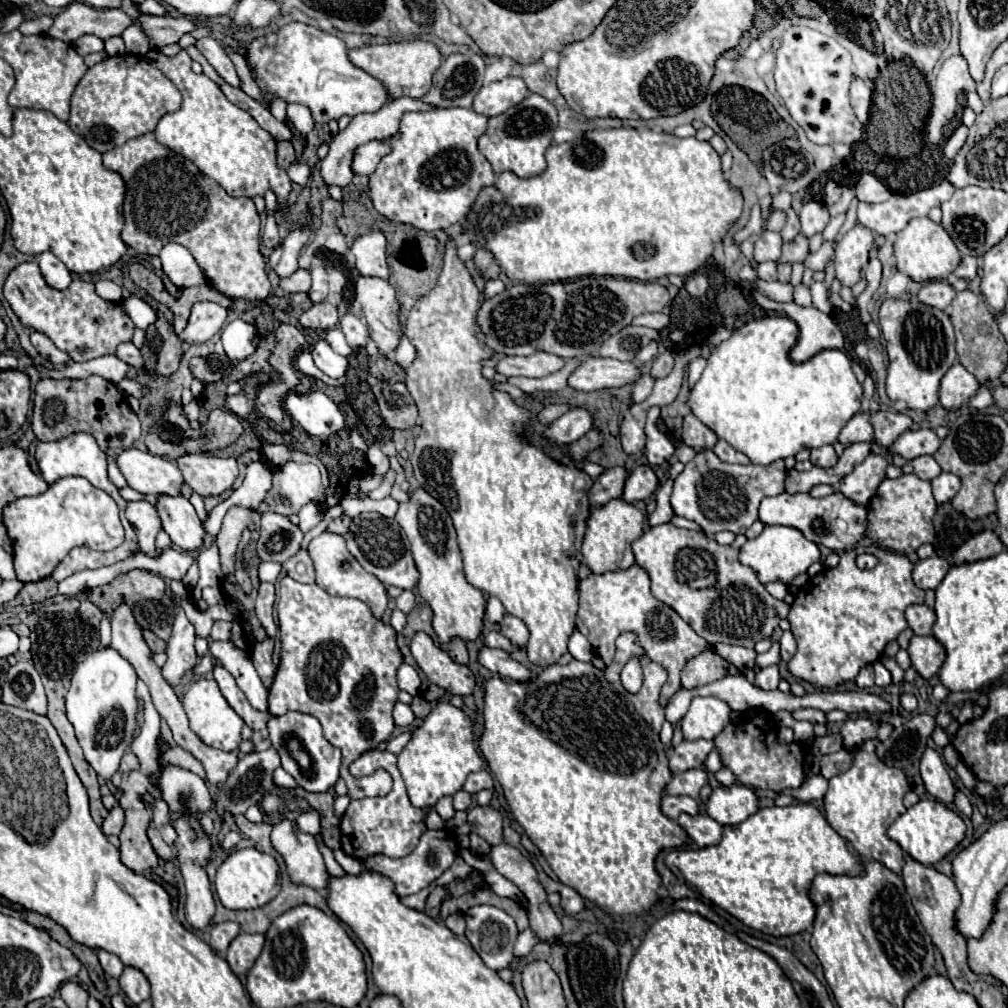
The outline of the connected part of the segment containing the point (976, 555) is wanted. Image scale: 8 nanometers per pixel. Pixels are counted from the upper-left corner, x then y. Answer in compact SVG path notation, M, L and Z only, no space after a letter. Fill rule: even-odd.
M986 529L980 531L978 535L970 537L956 553L954 553L954 563L968 563L968 561L978 561L978 559L986 559L992 557L996 553L1004 551L1004 543L1000 541L1000 537Z

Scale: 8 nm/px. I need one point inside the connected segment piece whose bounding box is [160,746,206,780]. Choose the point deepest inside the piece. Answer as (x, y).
(177, 756)

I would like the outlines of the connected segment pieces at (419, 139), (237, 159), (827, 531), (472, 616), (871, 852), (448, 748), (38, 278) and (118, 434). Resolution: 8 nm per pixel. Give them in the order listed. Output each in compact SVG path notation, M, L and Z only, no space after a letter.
M472 109L406 113L400 123L400 133L388 139L392 153L370 175L374 209L388 219L416 225L422 231L448 229L464 219L476 203L480 189L496 181L496 173L476 147L478 137L486 129L488 117Z
M150 51L146 57L148 57L148 59L180 89L180 93L182 93L182 107L180 107L180 111L170 113L170 115L164 115L164 117L160 119L160 123L156 125L156 131L154 131L156 139L158 139L164 147L172 149L174 153L178 153L178 155L190 159L204 175L208 175L210 179L214 179L228 195L254 199L254 197L264 197L264 195L266 195L266 189L270 189L270 191L274 191L278 205L286 205L288 195L290 195L290 191L292 191L292 181L288 179L286 171L284 171L284 169L278 165L278 161L276 161L276 139L274 139L268 131L264 131L264 129L254 121L254 117L252 117L248 111L244 111L244 109L240 109L238 105L230 103L230 101L226 99L226 95L220 91L220 87L218 87L212 79L208 79L204 73L202 73L202 75L196 75L196 73L190 69L190 57L188 57L186 51L180 51L176 57L164 57L160 51Z
M834 491L826 497L812 497L810 493L798 493L788 495L780 493L776 497L766 497L760 503L760 521L766 525L788 525L796 527L804 533L806 539L814 541L816 545L824 545L836 553L854 549L856 543L866 537L868 529L868 505L856 505L854 501L848 501L840 491Z
M416 489L410 493L408 503L400 503L396 521L402 525L404 533L412 543L414 561L420 571L418 593L426 599L426 603L434 611L432 627L440 645L448 645L448 641L456 637L460 637L462 641L476 641L484 627L486 599L482 591L472 587L464 577L462 557L456 541L456 529L452 525L448 511L424 489Z
M864 741L854 755L852 767L830 779L828 791L824 795L826 819L832 829L840 837L844 837L862 859L880 861L890 871L900 875L904 865L904 851L896 841L888 839L886 829L890 823L894 823L896 817L906 811L902 797L910 789L910 783L902 769L888 767L876 757L876 745L878 741Z
M440 701L430 715L418 725L410 743L398 755L398 771L406 783L414 807L434 807L444 795L454 795L474 771L482 769L474 725L462 709Z
M36 261L22 263L10 271L4 283L4 297L26 327L48 335L54 345L60 351L68 353L68 357L76 363L90 361L102 355L112 355L116 351L116 345L132 341L132 335L136 331L122 301L104 301L96 293L94 283L82 279L72 281L70 287L64 291L52 289L44 281Z
M102 377L42 379L34 393L32 429L38 441L60 441L72 433L90 433L102 449L130 449L140 437L140 421L116 385Z

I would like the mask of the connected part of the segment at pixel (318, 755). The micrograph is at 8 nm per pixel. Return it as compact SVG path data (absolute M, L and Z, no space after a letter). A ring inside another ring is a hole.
M290 711L288 715L282 715L282 717L272 717L268 721L268 729L270 729L270 739L272 739L272 745L274 749L280 753L280 761L282 761L282 767L298 781L298 785L306 791L328 791L334 787L338 775L340 775L340 749L334 749L322 735L322 727L318 723L316 717L312 715L304 715L304 713L296 713L296 711ZM290 737L296 737L300 741L300 745L308 751L308 755L312 757L312 771L314 771L314 777L308 777L300 767L298 763L290 757L288 749L286 749L286 741Z

